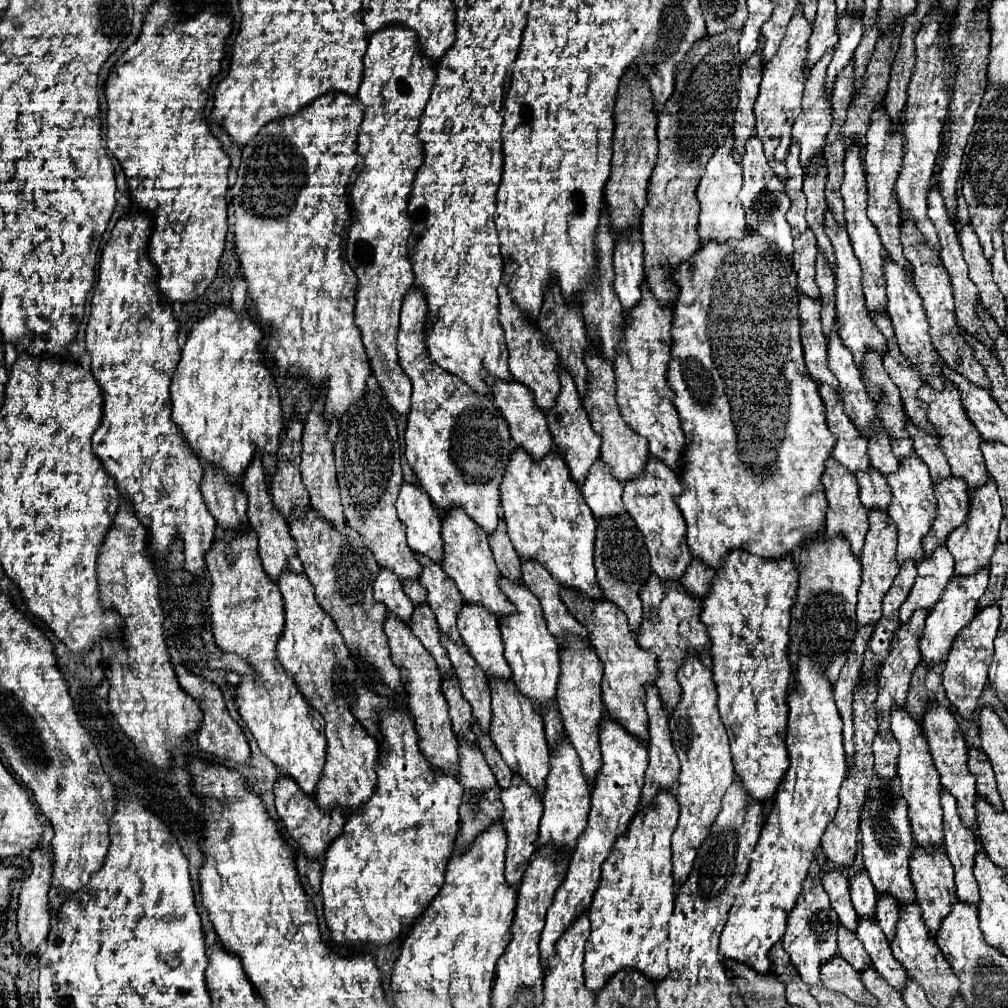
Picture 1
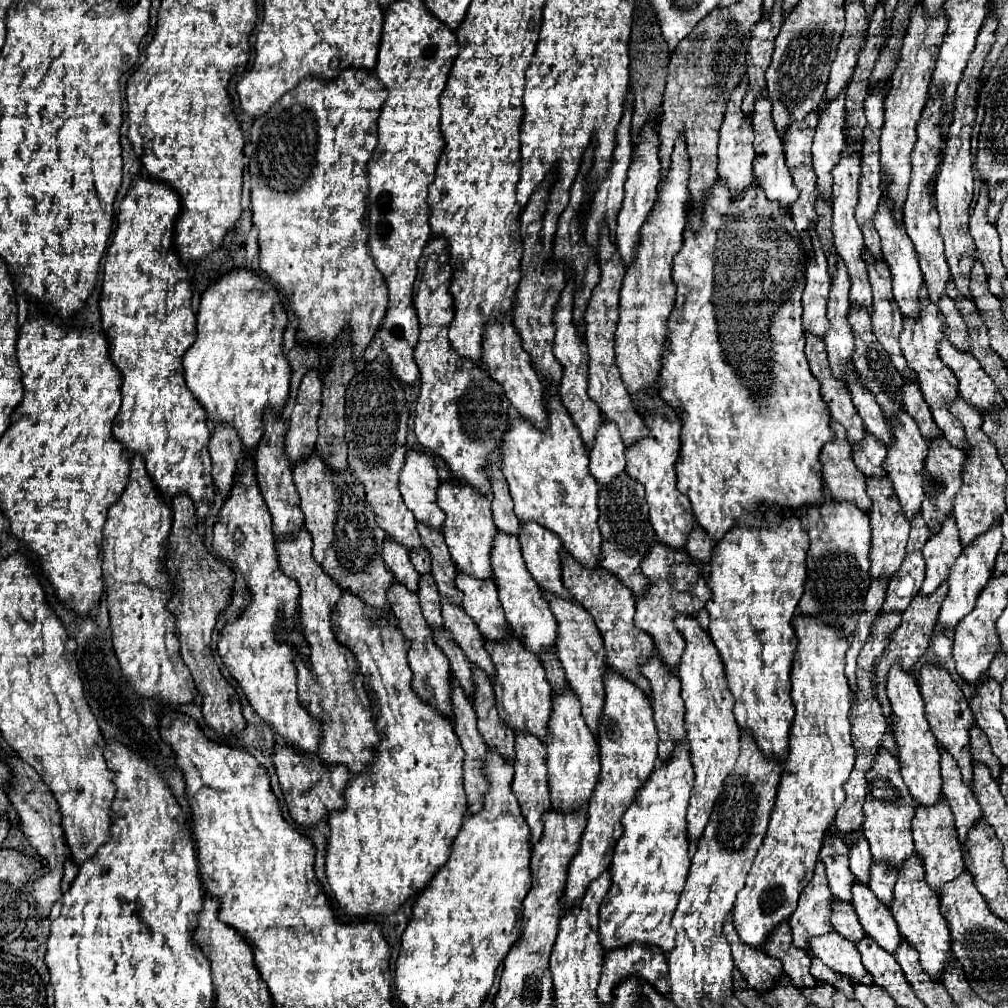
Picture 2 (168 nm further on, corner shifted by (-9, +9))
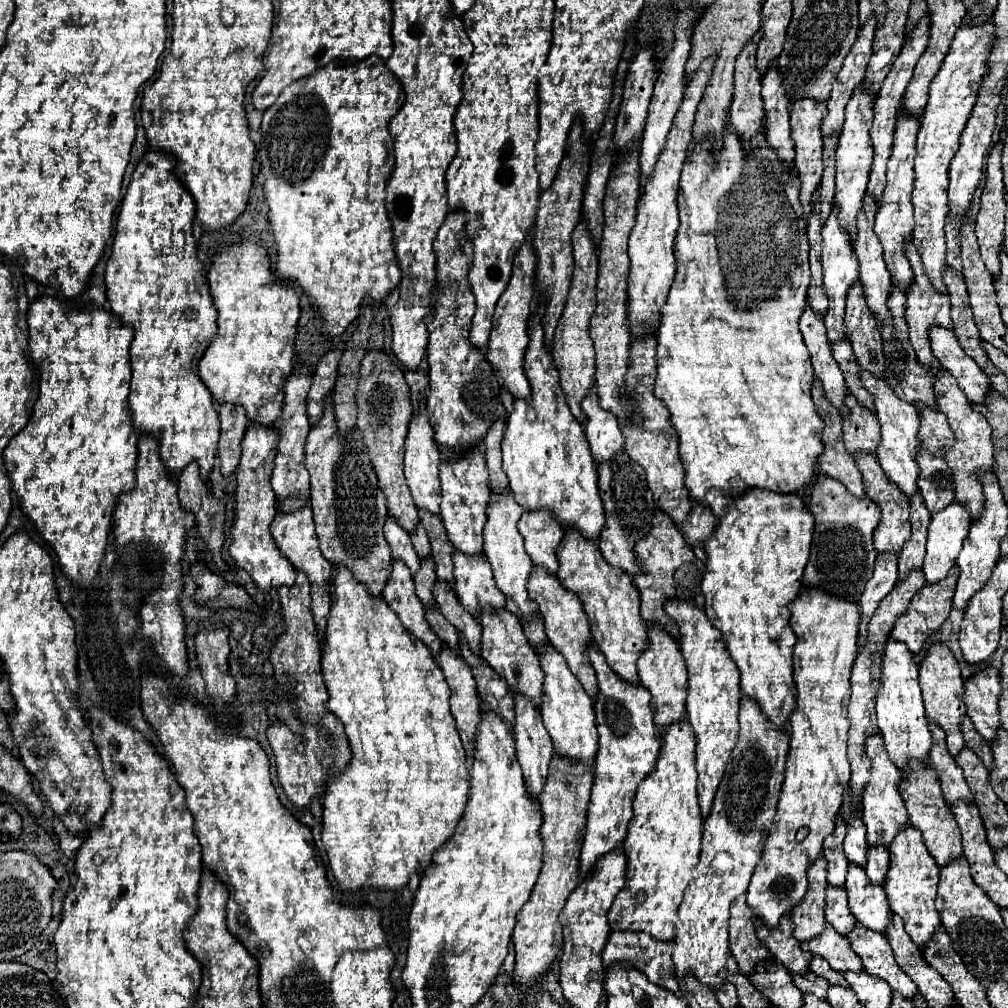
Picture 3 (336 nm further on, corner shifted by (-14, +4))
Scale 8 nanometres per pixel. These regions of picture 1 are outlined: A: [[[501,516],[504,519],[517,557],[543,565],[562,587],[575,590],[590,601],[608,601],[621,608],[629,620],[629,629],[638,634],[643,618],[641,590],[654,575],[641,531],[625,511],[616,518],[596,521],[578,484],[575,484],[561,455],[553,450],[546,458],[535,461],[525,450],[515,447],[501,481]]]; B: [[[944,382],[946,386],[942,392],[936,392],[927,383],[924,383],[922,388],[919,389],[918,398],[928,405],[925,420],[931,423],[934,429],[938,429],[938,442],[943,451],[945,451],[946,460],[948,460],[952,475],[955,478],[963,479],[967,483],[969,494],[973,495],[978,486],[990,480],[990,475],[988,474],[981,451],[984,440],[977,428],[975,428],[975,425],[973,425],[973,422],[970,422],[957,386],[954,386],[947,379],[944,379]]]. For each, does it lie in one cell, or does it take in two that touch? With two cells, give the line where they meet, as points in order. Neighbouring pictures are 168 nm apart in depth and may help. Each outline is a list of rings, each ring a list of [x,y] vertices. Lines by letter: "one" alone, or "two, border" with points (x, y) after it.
A: two, border (598, 521), (593, 544), (593, 563), (595, 578), (602, 591), (601, 597), (603, 599)
B: one

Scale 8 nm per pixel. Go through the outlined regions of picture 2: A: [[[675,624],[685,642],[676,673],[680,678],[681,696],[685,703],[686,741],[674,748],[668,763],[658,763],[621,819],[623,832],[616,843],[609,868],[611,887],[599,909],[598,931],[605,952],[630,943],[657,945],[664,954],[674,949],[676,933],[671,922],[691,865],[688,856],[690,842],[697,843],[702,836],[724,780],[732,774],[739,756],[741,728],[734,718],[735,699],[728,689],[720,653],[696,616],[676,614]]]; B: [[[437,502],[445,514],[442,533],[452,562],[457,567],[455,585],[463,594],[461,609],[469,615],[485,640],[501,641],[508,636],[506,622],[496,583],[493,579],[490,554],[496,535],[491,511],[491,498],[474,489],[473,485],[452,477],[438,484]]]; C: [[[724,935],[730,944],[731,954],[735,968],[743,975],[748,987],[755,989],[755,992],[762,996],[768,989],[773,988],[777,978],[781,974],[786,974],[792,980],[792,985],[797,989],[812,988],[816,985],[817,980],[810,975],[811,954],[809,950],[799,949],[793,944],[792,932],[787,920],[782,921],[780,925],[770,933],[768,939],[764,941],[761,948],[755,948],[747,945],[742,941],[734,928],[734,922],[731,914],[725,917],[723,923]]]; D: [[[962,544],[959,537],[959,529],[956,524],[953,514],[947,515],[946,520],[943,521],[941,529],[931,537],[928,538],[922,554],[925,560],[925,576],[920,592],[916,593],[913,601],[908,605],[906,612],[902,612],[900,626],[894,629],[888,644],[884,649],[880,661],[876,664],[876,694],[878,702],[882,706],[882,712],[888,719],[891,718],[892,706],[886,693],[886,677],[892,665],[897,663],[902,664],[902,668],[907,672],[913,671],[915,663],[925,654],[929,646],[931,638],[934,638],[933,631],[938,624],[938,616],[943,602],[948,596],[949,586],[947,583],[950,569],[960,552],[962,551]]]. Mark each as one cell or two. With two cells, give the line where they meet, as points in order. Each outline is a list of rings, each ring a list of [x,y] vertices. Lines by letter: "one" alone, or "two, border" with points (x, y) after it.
A: two, border (686, 741), (694, 773), (694, 782), (686, 810), (687, 834), (691, 841)
B: two, border (457, 570), (459, 569), (467, 574), (481, 578), (492, 578)
C: two, border (761, 947), (768, 955), (773, 956), (781, 963), (783, 973)
D: two, border (946, 581), (944, 580), (929, 594), (918, 592)

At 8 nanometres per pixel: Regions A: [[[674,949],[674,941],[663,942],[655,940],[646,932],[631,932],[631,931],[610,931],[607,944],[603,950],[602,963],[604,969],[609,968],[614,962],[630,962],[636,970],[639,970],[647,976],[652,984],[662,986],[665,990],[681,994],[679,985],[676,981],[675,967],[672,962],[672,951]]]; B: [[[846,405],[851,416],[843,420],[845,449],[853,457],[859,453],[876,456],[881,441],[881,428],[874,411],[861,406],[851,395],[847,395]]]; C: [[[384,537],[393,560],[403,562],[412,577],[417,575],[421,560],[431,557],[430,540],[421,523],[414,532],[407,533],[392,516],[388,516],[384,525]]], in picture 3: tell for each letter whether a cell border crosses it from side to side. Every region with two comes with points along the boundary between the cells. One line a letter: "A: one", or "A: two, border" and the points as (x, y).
A: one
B: one
C: two, border (410, 533), (412, 547), (420, 560)

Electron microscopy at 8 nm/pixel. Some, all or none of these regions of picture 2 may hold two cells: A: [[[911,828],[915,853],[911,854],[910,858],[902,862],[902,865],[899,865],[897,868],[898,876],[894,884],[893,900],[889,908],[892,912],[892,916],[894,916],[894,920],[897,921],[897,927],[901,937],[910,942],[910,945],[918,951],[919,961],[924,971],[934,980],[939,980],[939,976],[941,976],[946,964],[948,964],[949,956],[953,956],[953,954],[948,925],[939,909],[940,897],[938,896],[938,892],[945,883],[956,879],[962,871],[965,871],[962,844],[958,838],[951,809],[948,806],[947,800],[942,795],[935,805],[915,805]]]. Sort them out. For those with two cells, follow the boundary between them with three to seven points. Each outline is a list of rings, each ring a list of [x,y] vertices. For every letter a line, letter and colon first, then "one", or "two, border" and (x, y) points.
A: two, border (915, 851), (921, 859), (926, 882), (937, 892)

